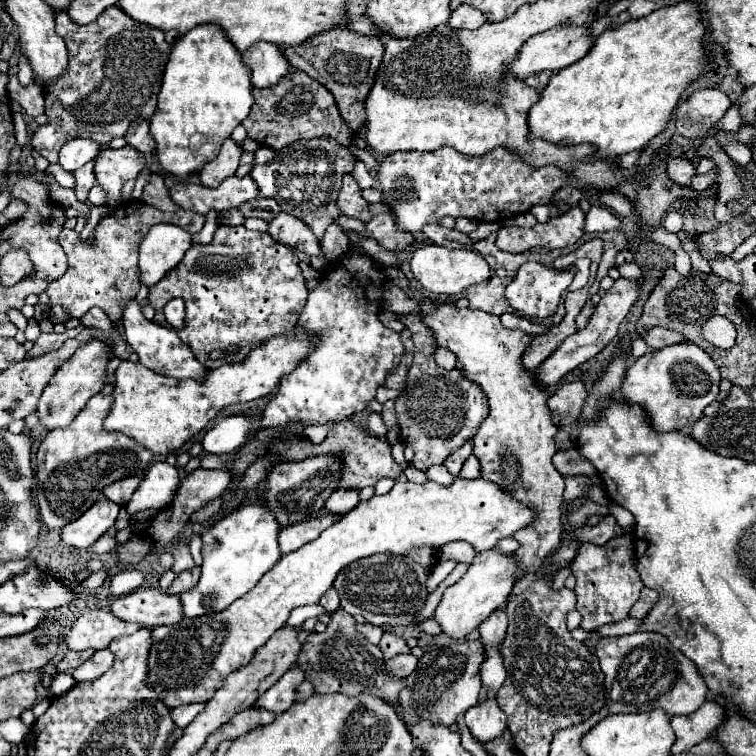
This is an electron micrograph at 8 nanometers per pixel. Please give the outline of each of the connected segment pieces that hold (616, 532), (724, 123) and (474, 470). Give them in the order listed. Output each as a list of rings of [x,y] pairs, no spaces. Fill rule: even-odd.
[[[605,515],[599,525],[595,525],[595,527],[587,525],[583,529],[577,529],[575,537],[577,537],[577,541],[589,541],[589,543],[595,543],[595,545],[603,545],[609,539],[619,537],[623,533],[625,533],[625,529],[617,525],[615,517],[613,515]]]
[[[733,104],[725,113],[724,117],[717,122],[719,130],[727,133],[737,131],[741,125],[741,117],[739,113],[739,105]]]
[[[471,455],[465,463],[463,463],[463,469],[459,473],[459,477],[465,477],[465,479],[477,479],[481,475],[481,465],[479,461]]]

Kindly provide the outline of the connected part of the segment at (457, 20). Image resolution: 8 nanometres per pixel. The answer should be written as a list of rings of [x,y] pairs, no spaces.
[[[459,5],[453,13],[451,19],[447,21],[447,25],[451,29],[479,29],[485,23],[485,15],[469,5]]]

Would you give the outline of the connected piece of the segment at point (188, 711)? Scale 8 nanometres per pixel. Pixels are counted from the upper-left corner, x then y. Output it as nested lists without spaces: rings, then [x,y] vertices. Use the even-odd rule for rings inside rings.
[[[199,703],[199,705],[181,705],[177,709],[173,709],[173,721],[177,727],[187,727],[191,723],[191,719],[201,713],[205,709],[205,703]]]

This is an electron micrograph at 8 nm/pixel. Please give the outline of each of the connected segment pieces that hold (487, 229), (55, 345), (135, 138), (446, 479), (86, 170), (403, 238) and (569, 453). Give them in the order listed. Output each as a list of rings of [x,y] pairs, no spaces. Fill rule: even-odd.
[[[497,222],[493,223],[479,223],[476,231],[469,234],[469,238],[472,242],[479,241],[487,238],[492,232],[497,232],[500,229],[500,225]]]
[[[77,327],[77,329],[73,329],[73,331],[65,331],[65,333],[61,333],[61,335],[57,335],[57,333],[41,333],[39,339],[33,343],[33,349],[31,349],[27,355],[29,355],[29,357],[39,357],[39,355],[43,355],[43,353],[47,353],[47,351],[59,349],[69,337],[75,337],[79,331],[81,331],[81,327]]]
[[[139,121],[133,131],[125,133],[125,141],[127,141],[127,145],[135,147],[135,149],[141,151],[141,153],[151,153],[151,151],[155,149],[155,141],[153,141],[153,137],[149,135],[149,125],[147,125],[147,121]]]
[[[431,465],[431,469],[427,469],[425,475],[427,475],[429,481],[441,483],[441,485],[449,485],[449,483],[455,479],[455,477],[451,477],[451,475],[447,473],[447,469],[445,469],[443,465]]]
[[[89,161],[87,165],[83,165],[81,169],[77,169],[75,173],[75,195],[79,201],[87,201],[87,193],[89,189],[95,185],[95,175],[93,175],[93,161]]]
[[[375,203],[371,205],[371,211],[373,211],[373,219],[365,223],[365,229],[367,229],[367,235],[375,239],[383,249],[399,253],[407,249],[407,245],[413,243],[413,237],[407,237],[409,233],[401,233],[395,229],[393,219],[391,219],[393,213],[389,211],[387,205]]]
[[[577,449],[557,451],[553,457],[553,465],[561,475],[595,475],[595,467],[577,453]]]

